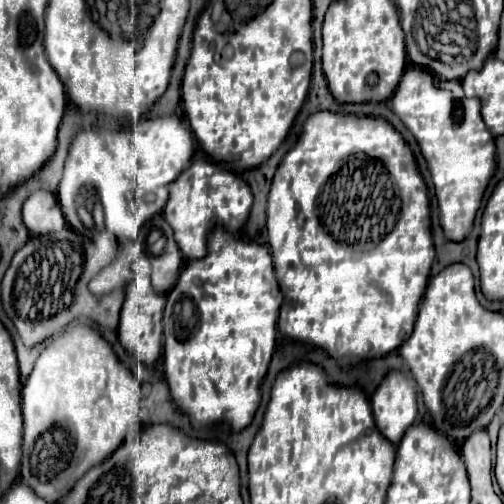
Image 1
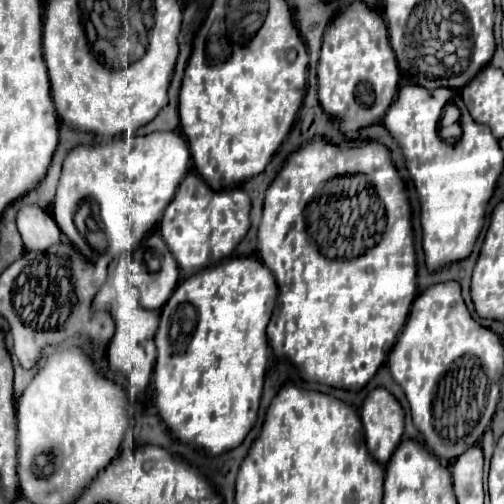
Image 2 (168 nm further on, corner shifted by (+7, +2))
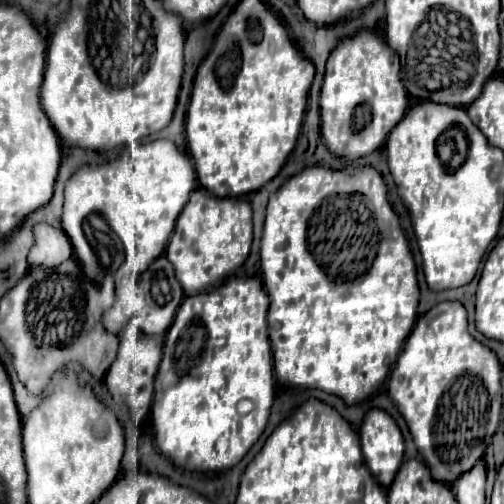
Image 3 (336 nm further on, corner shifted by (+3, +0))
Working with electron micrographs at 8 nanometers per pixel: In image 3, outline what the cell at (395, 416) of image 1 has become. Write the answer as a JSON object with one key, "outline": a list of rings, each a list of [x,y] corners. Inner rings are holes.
{"outline":[[[370,410],[360,426],[360,444],[372,476],[388,488],[404,460],[404,438],[396,422],[382,410]]]}

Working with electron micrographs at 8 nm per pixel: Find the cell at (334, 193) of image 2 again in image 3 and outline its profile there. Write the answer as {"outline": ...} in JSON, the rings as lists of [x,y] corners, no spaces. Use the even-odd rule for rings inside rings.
{"outline":[[[310,166],[304,168],[300,174],[292,176],[288,182],[284,182],[268,202],[266,210],[266,224],[264,224],[264,236],[262,236],[262,248],[260,248],[260,268],[262,268],[262,280],[264,288],[268,290],[270,298],[270,310],[268,310],[268,334],[270,344],[274,352],[274,372],[282,386],[288,388],[310,388],[310,390],[324,390],[326,394],[334,394],[344,400],[346,406],[360,404],[366,398],[370,398],[382,382],[388,378],[390,370],[396,364],[396,358],[404,346],[404,340],[412,332],[412,326],[416,322],[416,308],[418,308],[418,282],[416,282],[416,266],[412,252],[408,248],[408,242],[404,238],[404,232],[400,228],[398,216],[392,210],[390,202],[386,200],[386,182],[374,168],[364,168],[362,172],[334,172],[324,166]]]}

